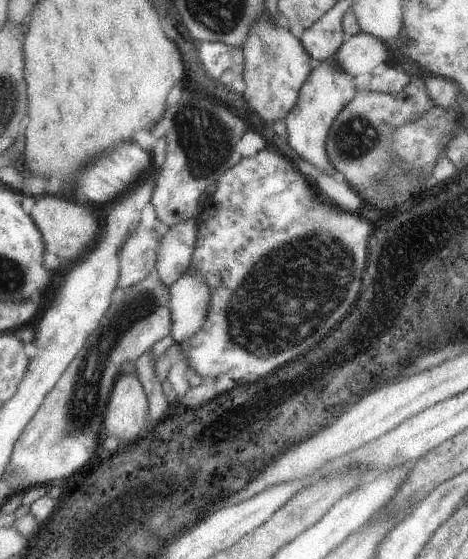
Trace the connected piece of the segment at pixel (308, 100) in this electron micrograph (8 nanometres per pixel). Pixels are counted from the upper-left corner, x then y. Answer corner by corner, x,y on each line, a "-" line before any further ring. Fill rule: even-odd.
329,59
318,62
311,67
311,73
305,77
303,85
297,93
297,101
289,113
283,117
286,129
286,143
292,153
301,160
307,161
313,166
311,175
333,175
333,167
329,165
327,153
325,153
325,135
333,118
345,107
345,104
356,94
354,78
349,73
343,73
337,69

